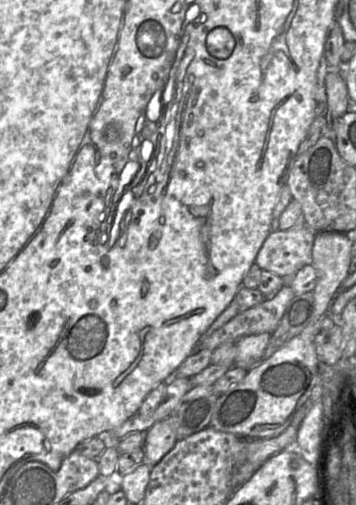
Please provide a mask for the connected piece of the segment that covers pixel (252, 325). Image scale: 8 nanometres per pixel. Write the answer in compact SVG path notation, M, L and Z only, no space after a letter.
M283 285L272 298L249 309L240 311L208 338L200 338L198 348L214 351L221 344L236 342L239 338L261 333L273 333L280 322L288 303L295 296L289 285Z

